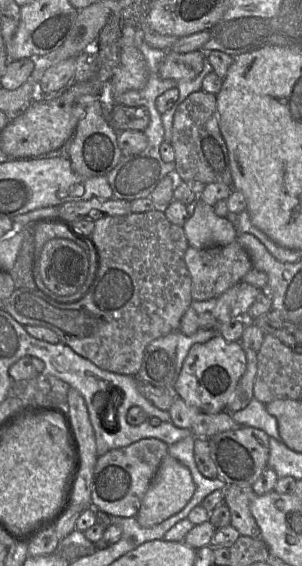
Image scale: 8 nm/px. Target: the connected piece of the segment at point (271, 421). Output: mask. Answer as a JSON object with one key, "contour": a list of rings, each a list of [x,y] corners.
{"contour":[[[252,398],[250,403],[242,410],[231,415],[240,426],[250,426],[264,431],[269,437],[282,441],[278,432],[278,423],[274,416],[270,415],[263,403]]]}

